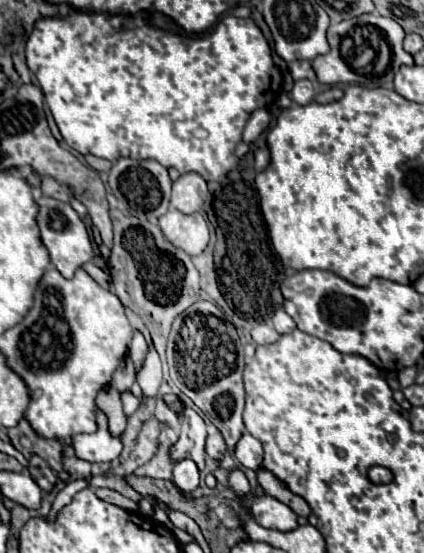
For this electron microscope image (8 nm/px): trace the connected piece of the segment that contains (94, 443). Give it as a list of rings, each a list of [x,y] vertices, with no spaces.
[[[97,411],[97,433],[91,435],[75,435],[73,449],[79,459],[85,461],[113,461],[121,453],[121,439],[113,437],[107,431],[107,417],[105,413]]]

